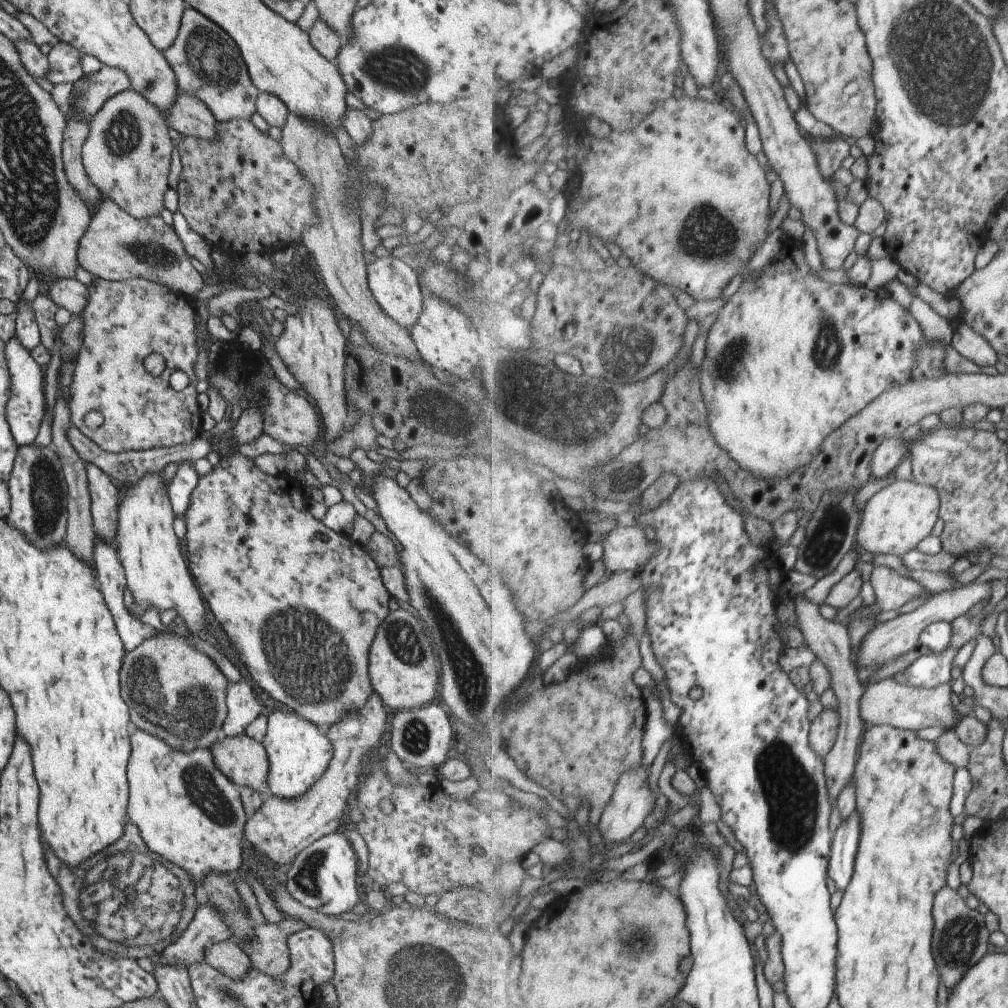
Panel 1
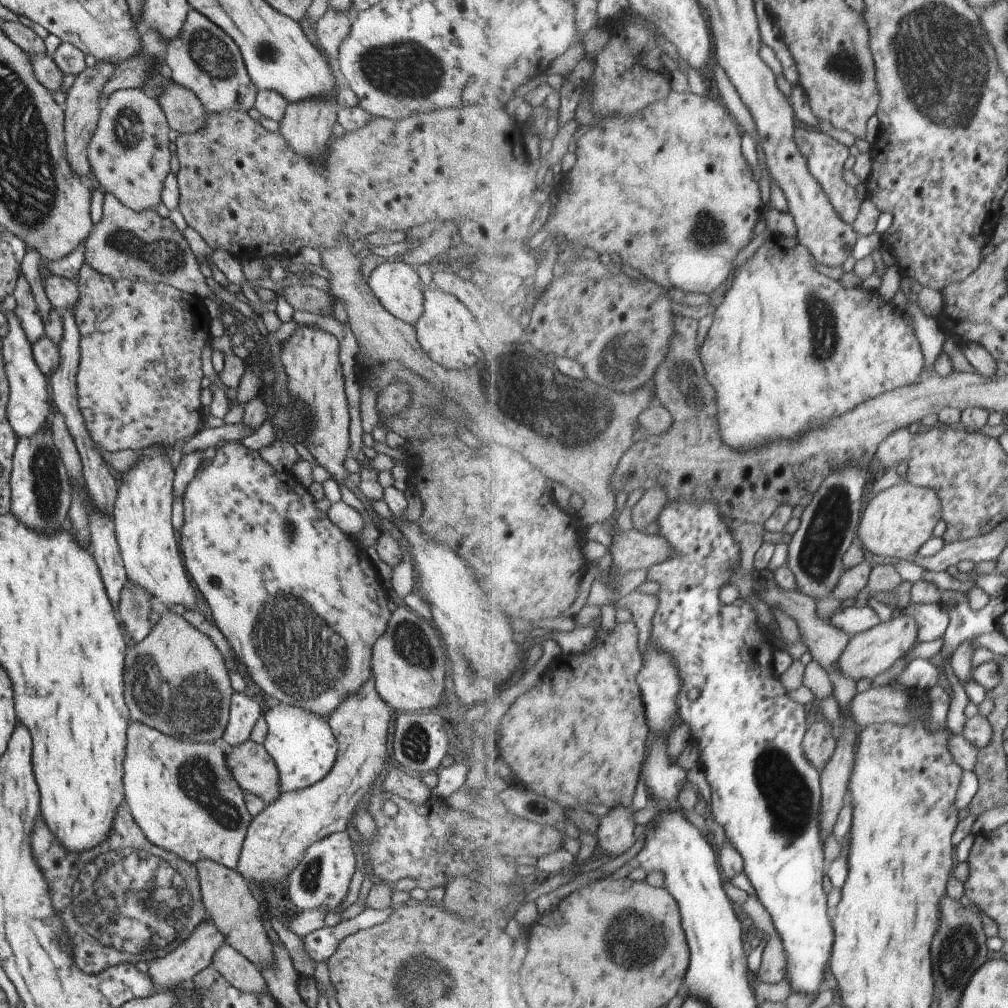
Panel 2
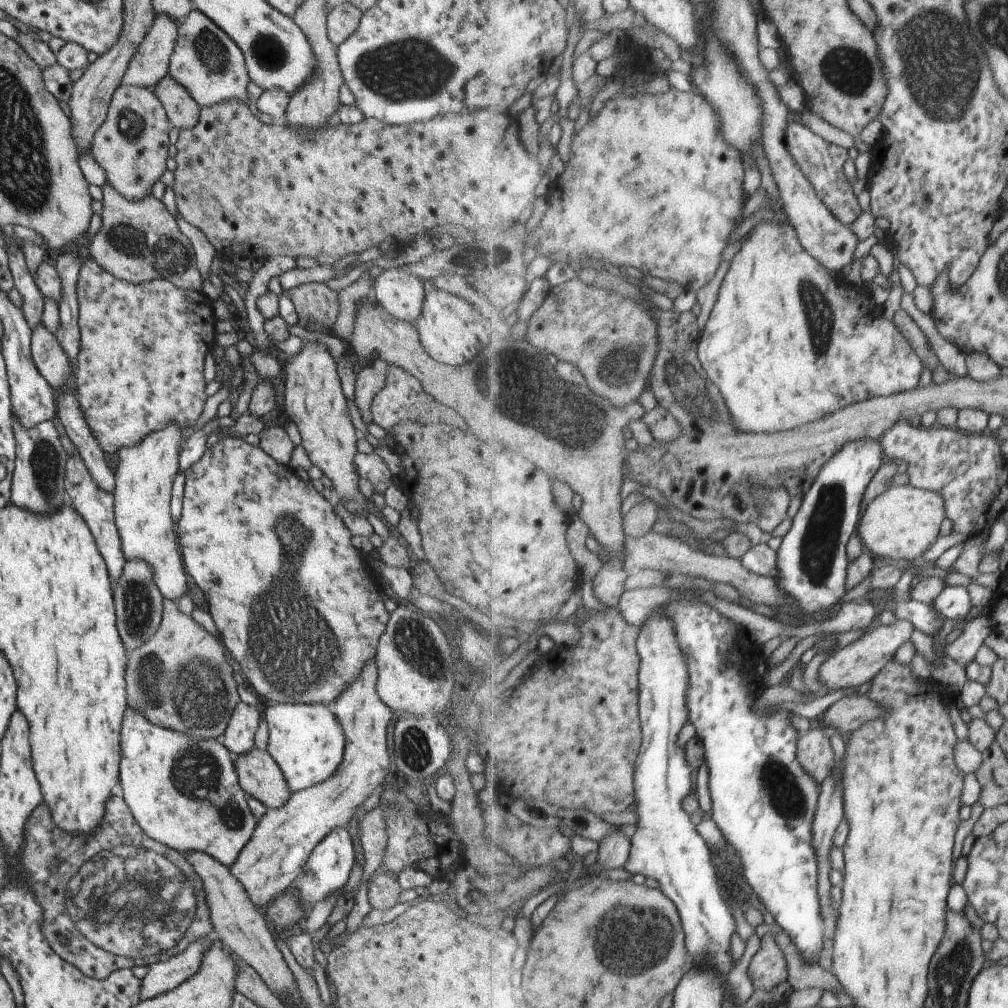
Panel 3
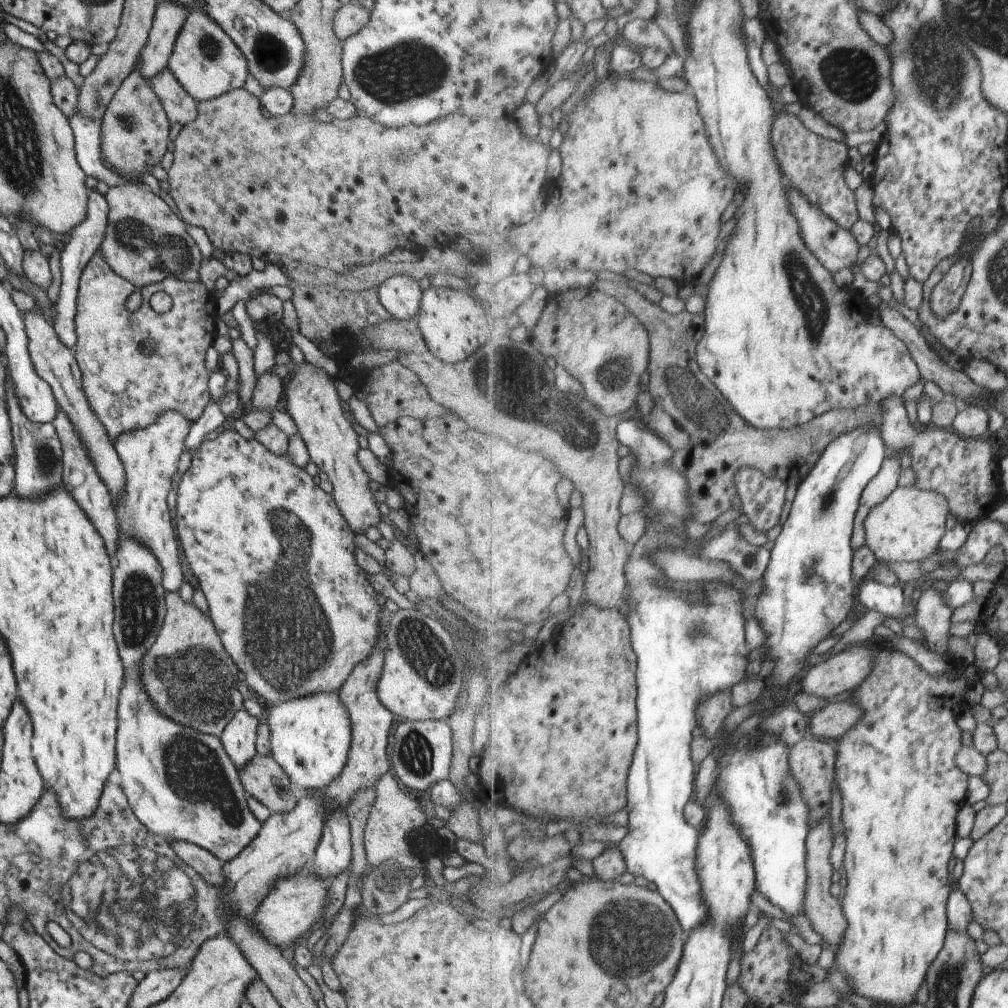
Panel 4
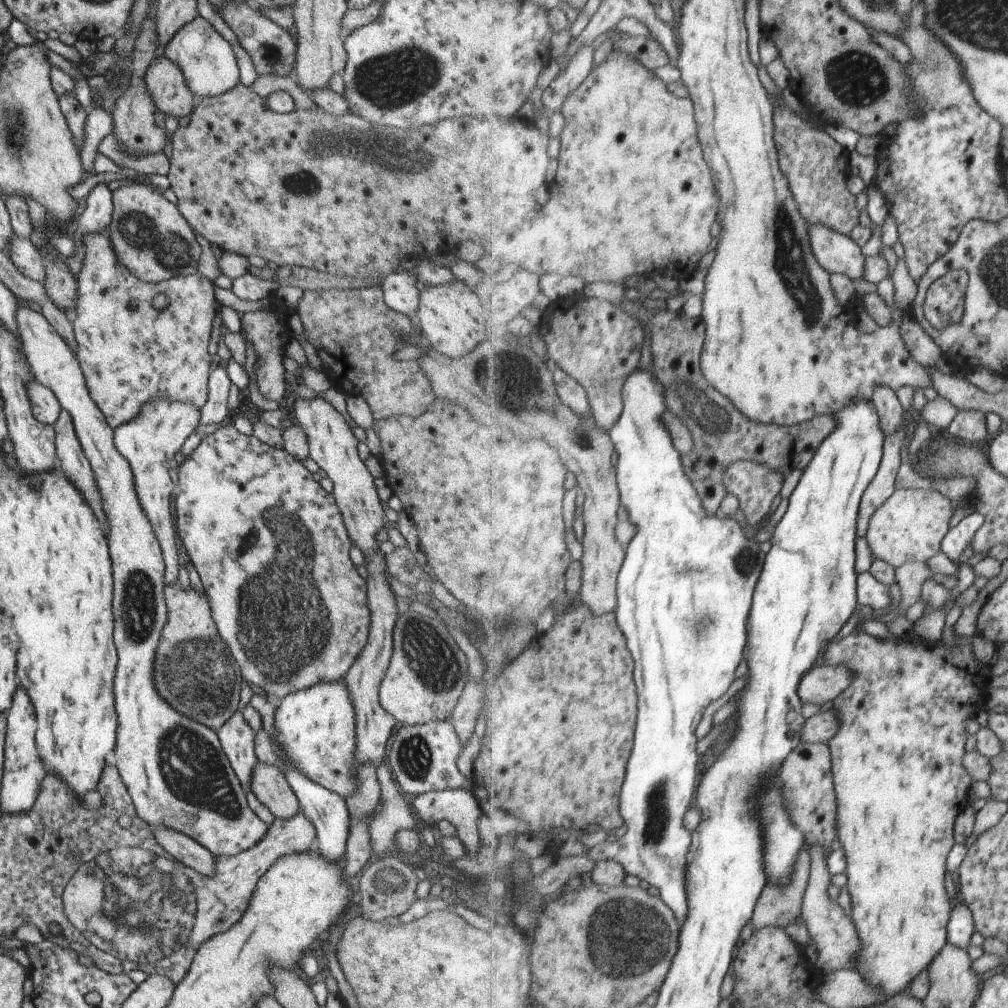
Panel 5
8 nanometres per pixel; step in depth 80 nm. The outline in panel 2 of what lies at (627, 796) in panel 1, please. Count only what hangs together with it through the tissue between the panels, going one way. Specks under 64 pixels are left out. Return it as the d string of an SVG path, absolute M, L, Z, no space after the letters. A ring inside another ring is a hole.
M620 805L617 809L611 809L611 812L602 818L596 832L600 848L611 859L625 854L635 846L635 820L633 812L628 808Z

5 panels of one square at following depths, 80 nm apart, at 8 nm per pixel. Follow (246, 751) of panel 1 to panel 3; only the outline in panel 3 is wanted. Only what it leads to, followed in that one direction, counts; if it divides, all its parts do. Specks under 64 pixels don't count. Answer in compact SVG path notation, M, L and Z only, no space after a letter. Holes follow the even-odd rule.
M253 747L233 760L239 786L266 809L278 809L289 800L291 791L277 763L265 750Z

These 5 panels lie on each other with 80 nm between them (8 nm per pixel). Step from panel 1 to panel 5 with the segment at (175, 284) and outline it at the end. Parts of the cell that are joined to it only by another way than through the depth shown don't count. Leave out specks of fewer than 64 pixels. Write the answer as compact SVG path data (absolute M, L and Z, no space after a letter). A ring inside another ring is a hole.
M143 183L121 185L112 192L112 217L107 234L115 251L113 260L119 261L142 281L156 283L173 275L187 276L196 271L201 247L195 241L191 227L183 218L177 205L167 201L159 191L147 185L143 186Z

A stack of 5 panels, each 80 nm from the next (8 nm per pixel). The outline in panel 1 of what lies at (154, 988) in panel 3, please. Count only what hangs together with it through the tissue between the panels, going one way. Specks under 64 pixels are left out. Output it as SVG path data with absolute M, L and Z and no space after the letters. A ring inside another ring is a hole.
M207 903L199 904L191 922L185 927L185 930L176 936L171 946L167 946L160 954L158 962L161 965L182 965L185 970L191 965L204 962L204 950L213 943L226 941L230 939L230 932L223 924L222 919L216 913L214 908Z

